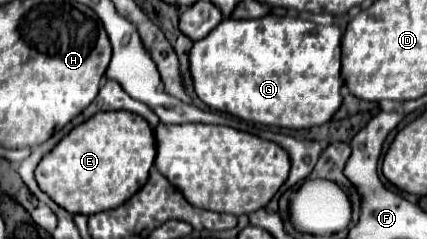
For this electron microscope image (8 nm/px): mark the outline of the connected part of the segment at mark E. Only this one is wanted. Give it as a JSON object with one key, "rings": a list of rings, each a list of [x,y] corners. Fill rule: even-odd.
{"rings":[[[96,113],[88,121],[74,127],[66,137],[62,137],[60,143],[42,157],[34,175],[38,187],[62,209],[66,209],[72,215],[76,213],[94,215],[100,211],[114,209],[122,205],[126,199],[130,199],[146,183],[148,171],[154,165],[152,163],[154,157],[156,157],[154,133],[150,125],[142,121],[142,117],[134,117],[134,113]]]}

